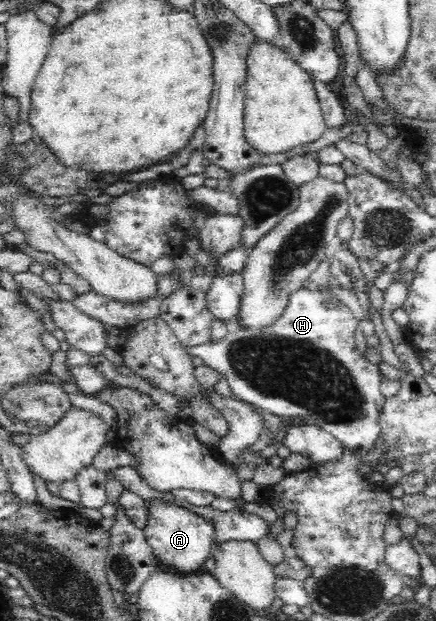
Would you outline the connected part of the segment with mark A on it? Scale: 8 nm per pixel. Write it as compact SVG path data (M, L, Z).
M163 500L146 501L146 509L149 517L147 517L144 530L147 543L152 547L156 564L168 568L168 571L179 571L183 575L186 572L197 572L199 568L204 567L205 561L212 555L214 548L213 524L194 511Z

